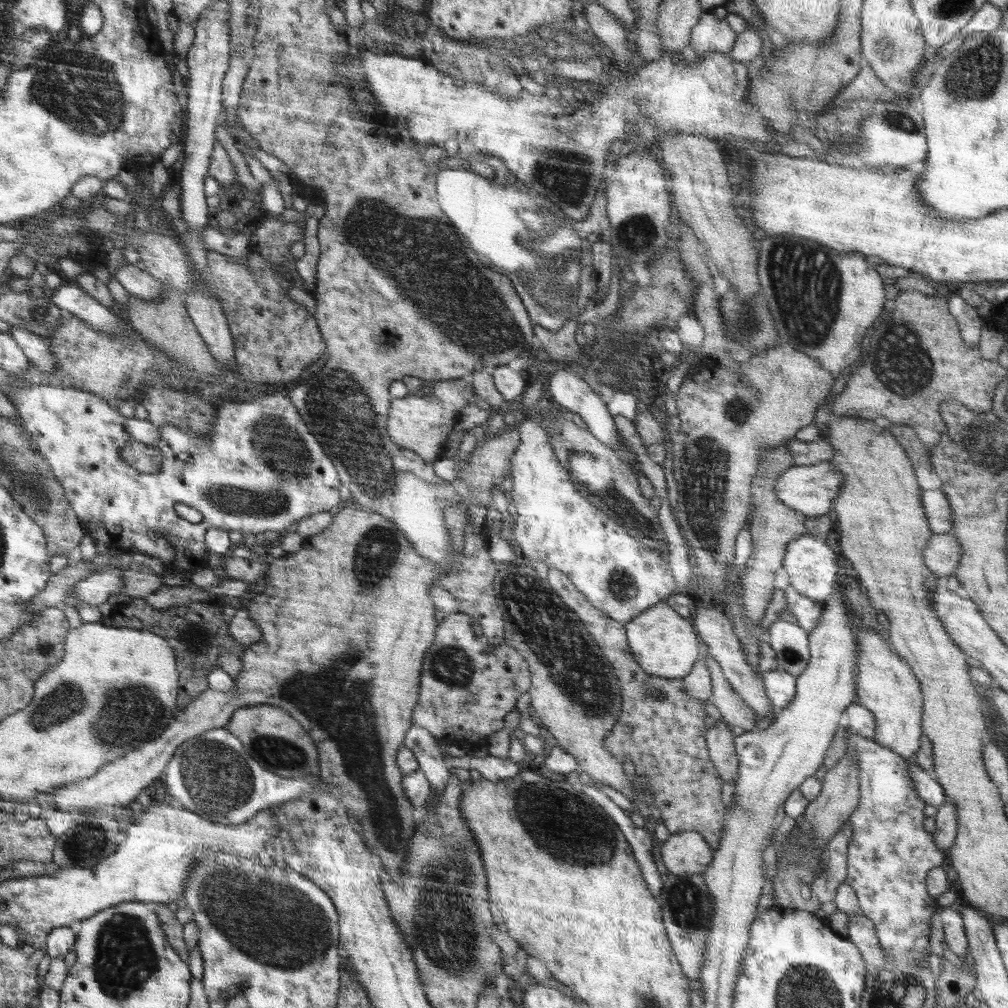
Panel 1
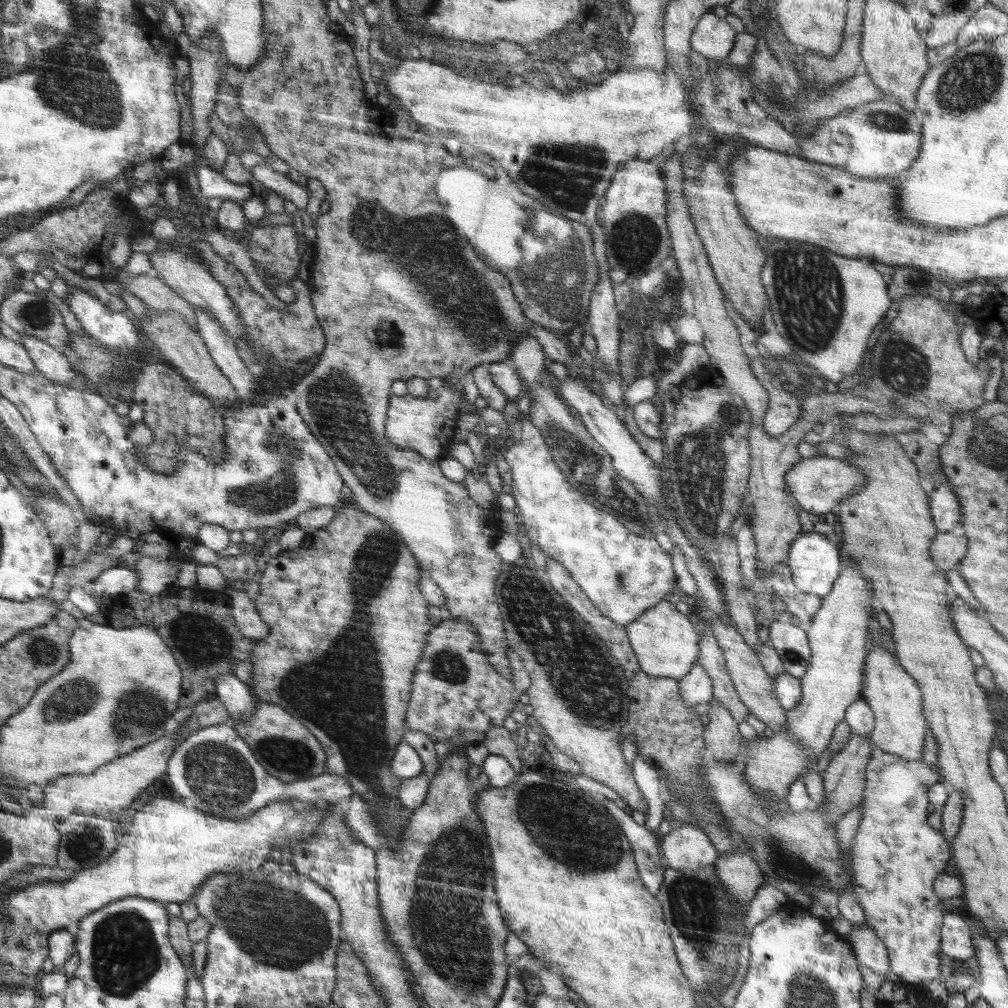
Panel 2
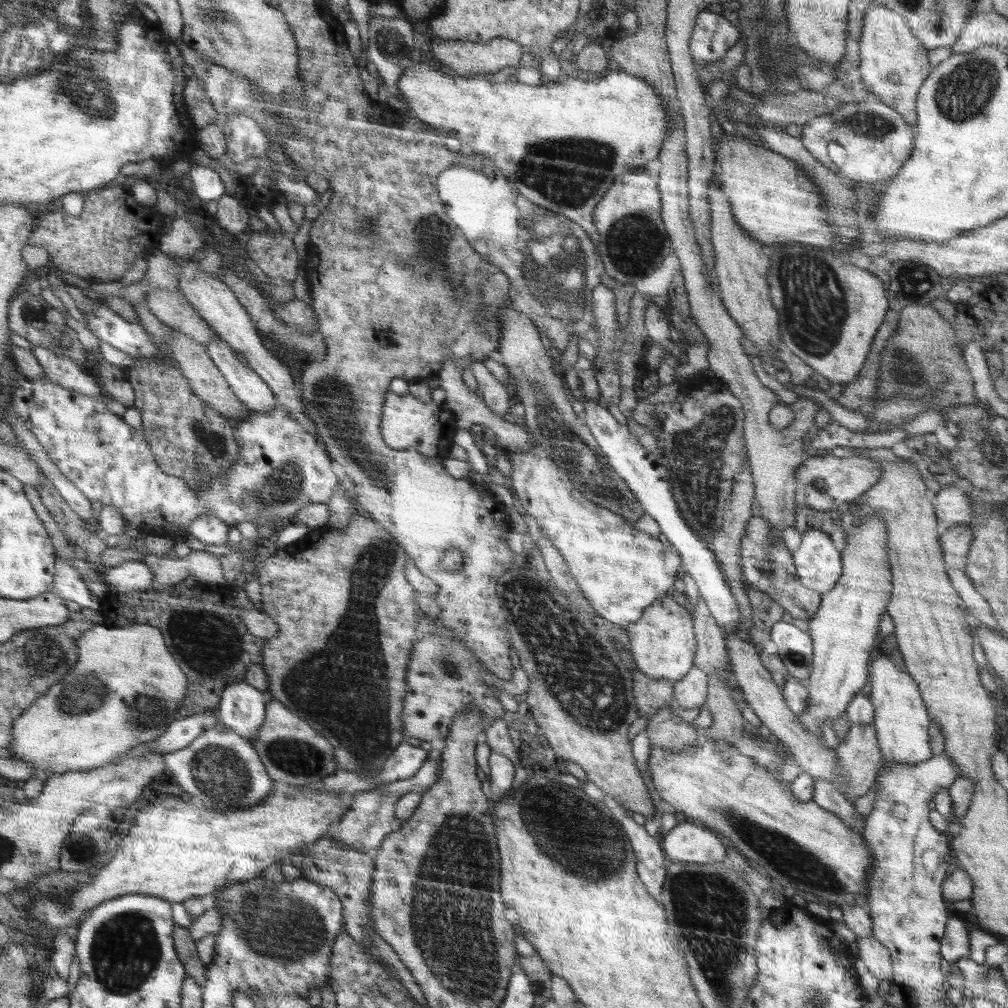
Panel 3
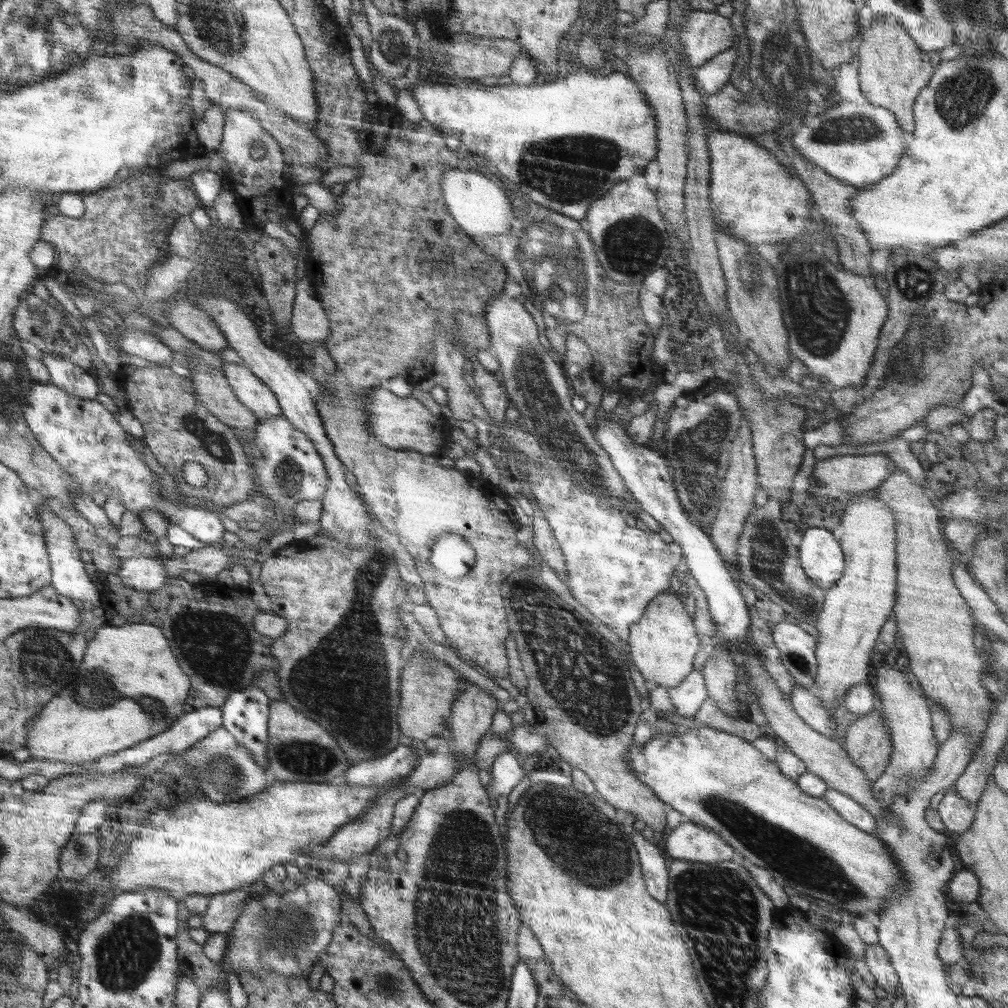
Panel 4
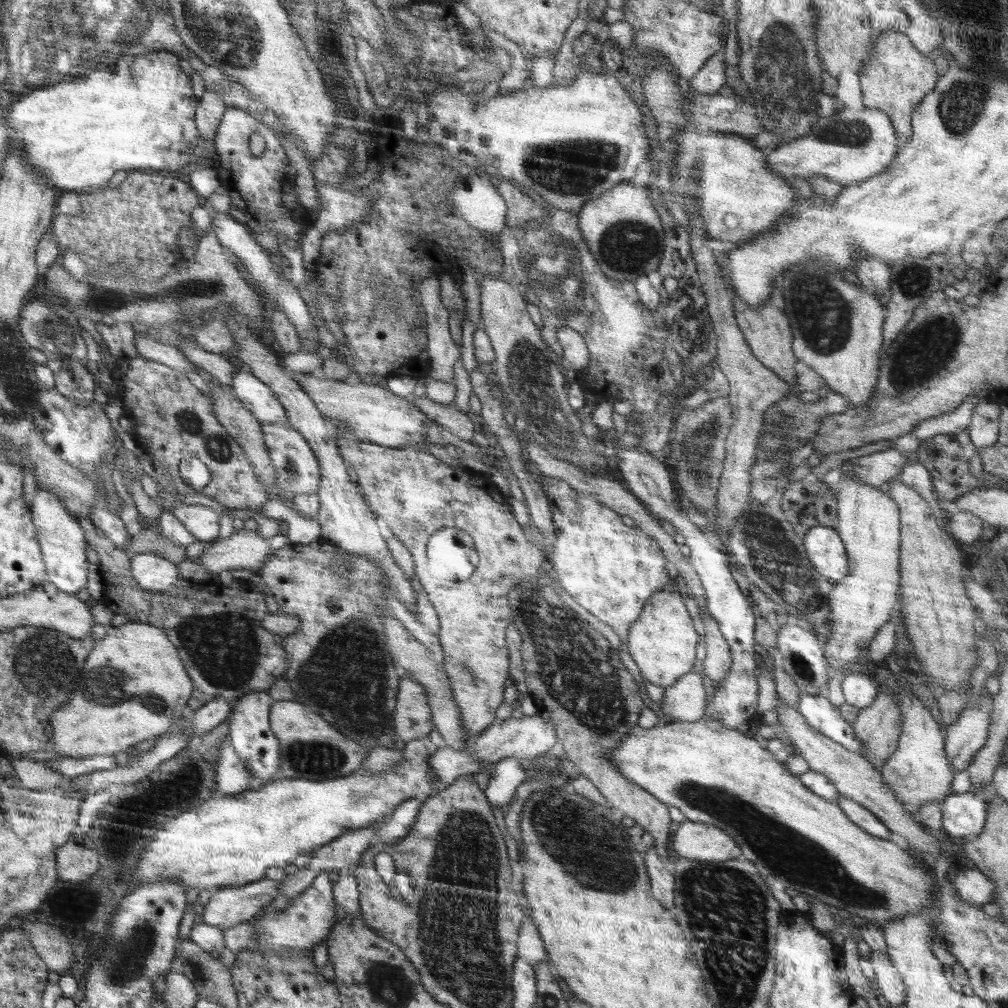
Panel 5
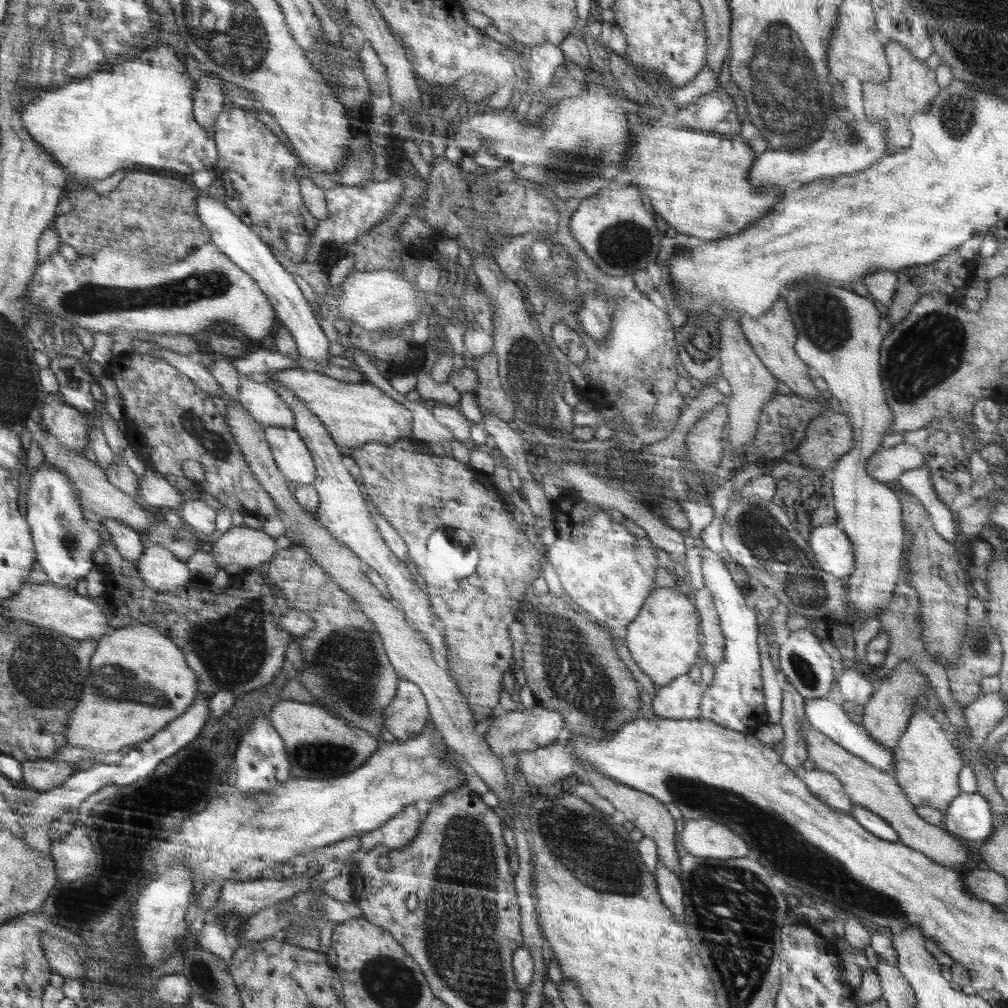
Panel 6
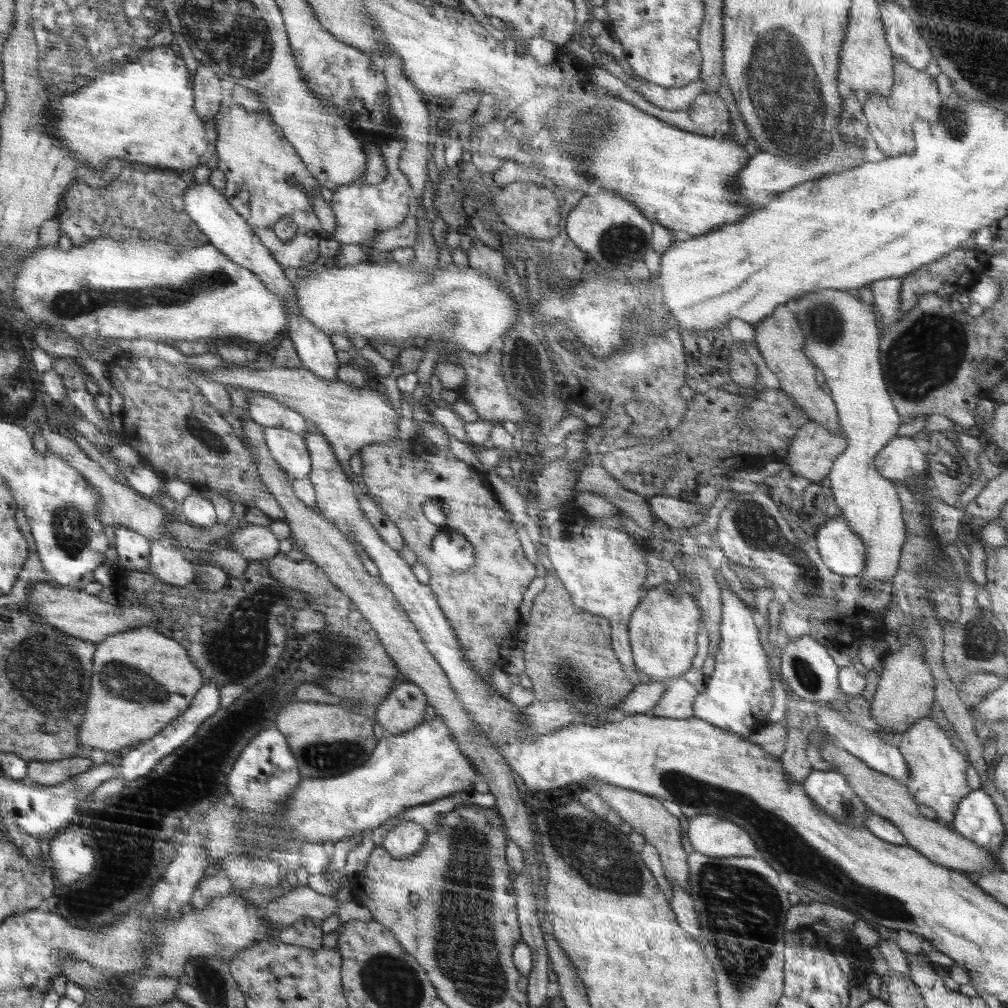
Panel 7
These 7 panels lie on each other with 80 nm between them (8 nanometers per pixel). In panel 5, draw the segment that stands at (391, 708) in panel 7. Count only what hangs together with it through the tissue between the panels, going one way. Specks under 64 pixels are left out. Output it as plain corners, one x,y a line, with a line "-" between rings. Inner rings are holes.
403,676
401,680
401,692
398,692
393,722
398,738
404,742
425,739
436,728
429,694
422,684
408,676

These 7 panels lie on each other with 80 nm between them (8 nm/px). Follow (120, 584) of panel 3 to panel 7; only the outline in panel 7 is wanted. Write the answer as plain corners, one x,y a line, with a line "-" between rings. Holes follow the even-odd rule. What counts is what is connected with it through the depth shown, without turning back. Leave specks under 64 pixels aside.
163,540
152,541
150,554
150,568
146,570
152,576
155,576
160,582
172,585
186,585
192,584
195,578
195,564
188,561
184,557
184,553
179,548
172,544
167,544

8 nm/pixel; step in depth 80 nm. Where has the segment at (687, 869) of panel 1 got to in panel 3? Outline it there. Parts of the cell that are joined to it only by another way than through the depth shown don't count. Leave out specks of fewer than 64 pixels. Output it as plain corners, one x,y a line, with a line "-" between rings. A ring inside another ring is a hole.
682,818
667,832
662,846
667,862
688,864
727,861
724,840
710,828

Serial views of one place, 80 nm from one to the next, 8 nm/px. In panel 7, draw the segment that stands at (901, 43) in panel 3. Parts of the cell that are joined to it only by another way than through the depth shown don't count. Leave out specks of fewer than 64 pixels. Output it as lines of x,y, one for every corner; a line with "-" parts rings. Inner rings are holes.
894,59
894,80
888,96
868,93
863,113
868,121
868,134
887,157
911,153
915,149
913,122
924,119
937,123
943,99
938,93
935,78
926,71
916,70
908,63

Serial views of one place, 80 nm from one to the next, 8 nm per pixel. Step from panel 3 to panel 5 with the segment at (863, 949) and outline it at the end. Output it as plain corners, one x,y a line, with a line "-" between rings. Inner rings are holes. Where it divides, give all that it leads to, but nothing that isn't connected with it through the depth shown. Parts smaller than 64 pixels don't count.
875,950
871,952
869,961
874,969
876,987
891,1006
905,1004
906,985
902,982
895,966
892,966
887,953

